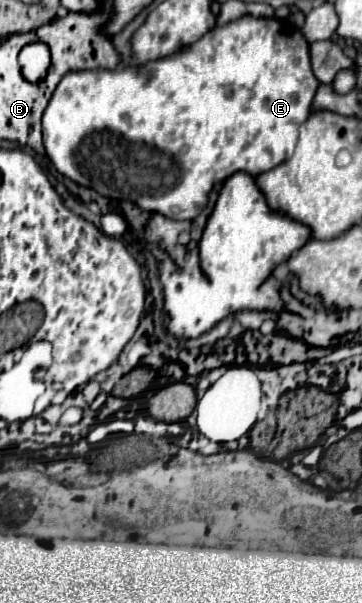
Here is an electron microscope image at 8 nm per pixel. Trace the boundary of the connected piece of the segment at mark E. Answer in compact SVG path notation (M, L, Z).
M243 16L235 22L229 22L227 26L213 28L201 40L181 50L179 54L149 62L145 66L127 66L125 70L77 70L65 74L43 112L43 146L47 148L45 152L53 166L73 182L87 186L101 196L113 200L129 200L143 210L159 212L173 220L189 220L207 206L207 194L211 192L211 188L221 184L229 174L247 172L251 176L257 176L285 162L285 158L291 158L299 134L299 124L305 122L311 114L311 102L317 86L319 82L313 76L309 62L309 42L303 38L297 26L293 26L289 20Z

